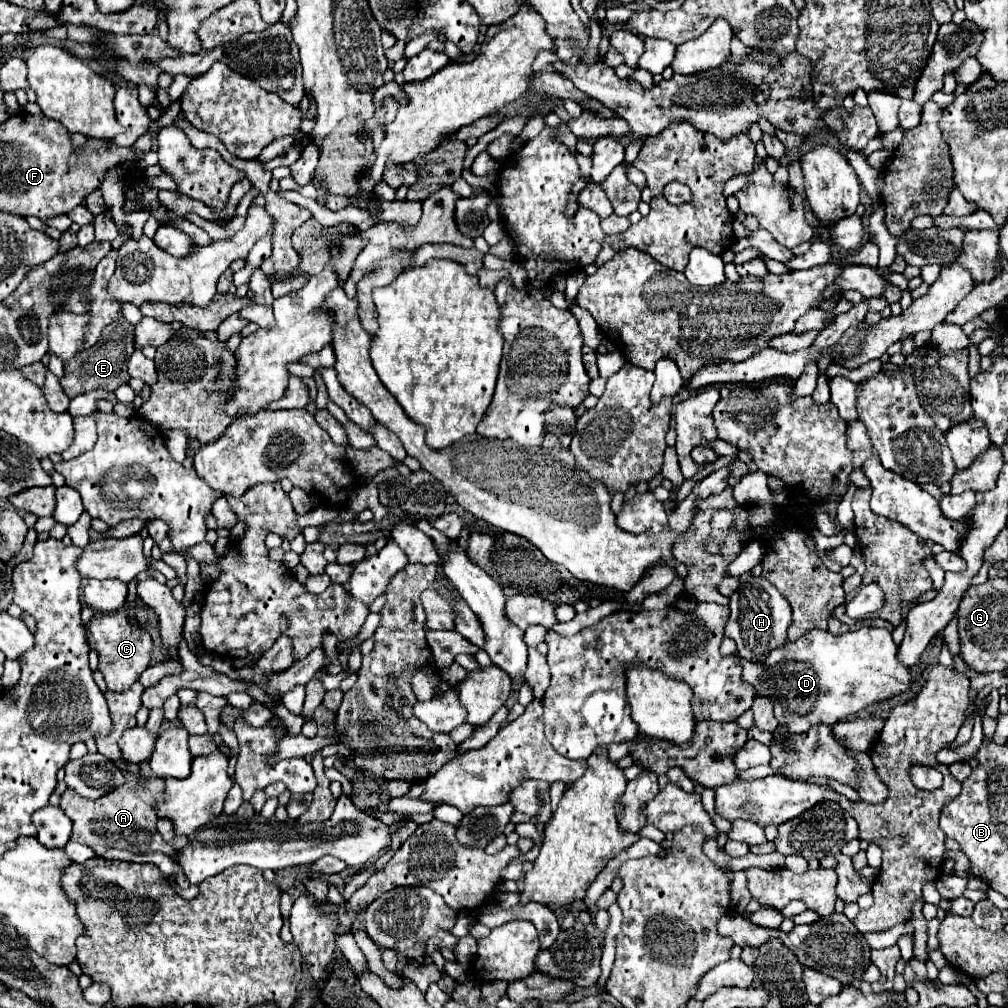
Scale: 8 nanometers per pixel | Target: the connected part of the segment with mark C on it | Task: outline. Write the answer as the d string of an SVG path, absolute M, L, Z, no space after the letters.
M116 611L110 615L94 615L88 625L88 643L100 655L98 669L102 671L108 687L112 691L124 691L134 681L138 681L140 673L150 665L152 637L140 625L132 625L124 611Z

